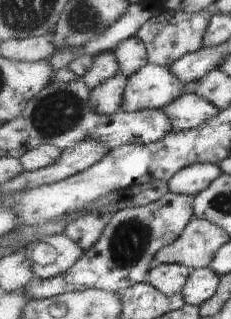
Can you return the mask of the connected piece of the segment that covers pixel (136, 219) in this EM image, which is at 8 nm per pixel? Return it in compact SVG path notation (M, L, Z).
M169 191L161 199L148 205L128 207L111 214L113 219L109 220L102 240L96 246L87 249L82 260L74 268L54 278L37 279L26 289L31 301L90 289L121 293L138 283L147 282L157 254L162 248L180 239L193 222L196 216L195 197Z

